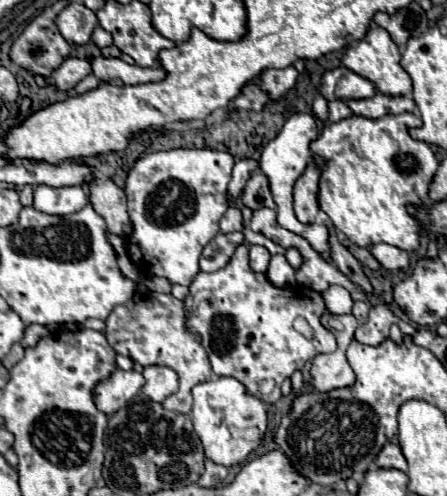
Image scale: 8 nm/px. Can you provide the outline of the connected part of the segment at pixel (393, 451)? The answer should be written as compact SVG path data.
M385 443L385 447L375 457L375 465L377 467L393 467L393 469L401 469L407 473L407 461L403 457L401 447L395 443Z

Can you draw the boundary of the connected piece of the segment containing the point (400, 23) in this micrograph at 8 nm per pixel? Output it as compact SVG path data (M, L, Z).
M411 3L407 9L401 9L395 15L377 13L373 19L377 25L381 25L383 29L389 31L391 39L399 47L405 47L405 43L411 37L419 37L419 35L427 33L429 25L431 25L419 3Z

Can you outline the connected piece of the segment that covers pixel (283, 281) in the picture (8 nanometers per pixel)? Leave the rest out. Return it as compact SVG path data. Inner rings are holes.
M273 255L265 275L267 275L267 279L271 283L275 283L275 287L291 287L291 285L295 285L295 269L287 263L285 255Z

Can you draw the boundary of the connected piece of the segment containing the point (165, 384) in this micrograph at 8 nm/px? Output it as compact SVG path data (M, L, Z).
M149 365L143 369L143 377L145 377L145 385L141 393L147 395L151 401L161 403L167 395L177 391L177 375L169 367Z

